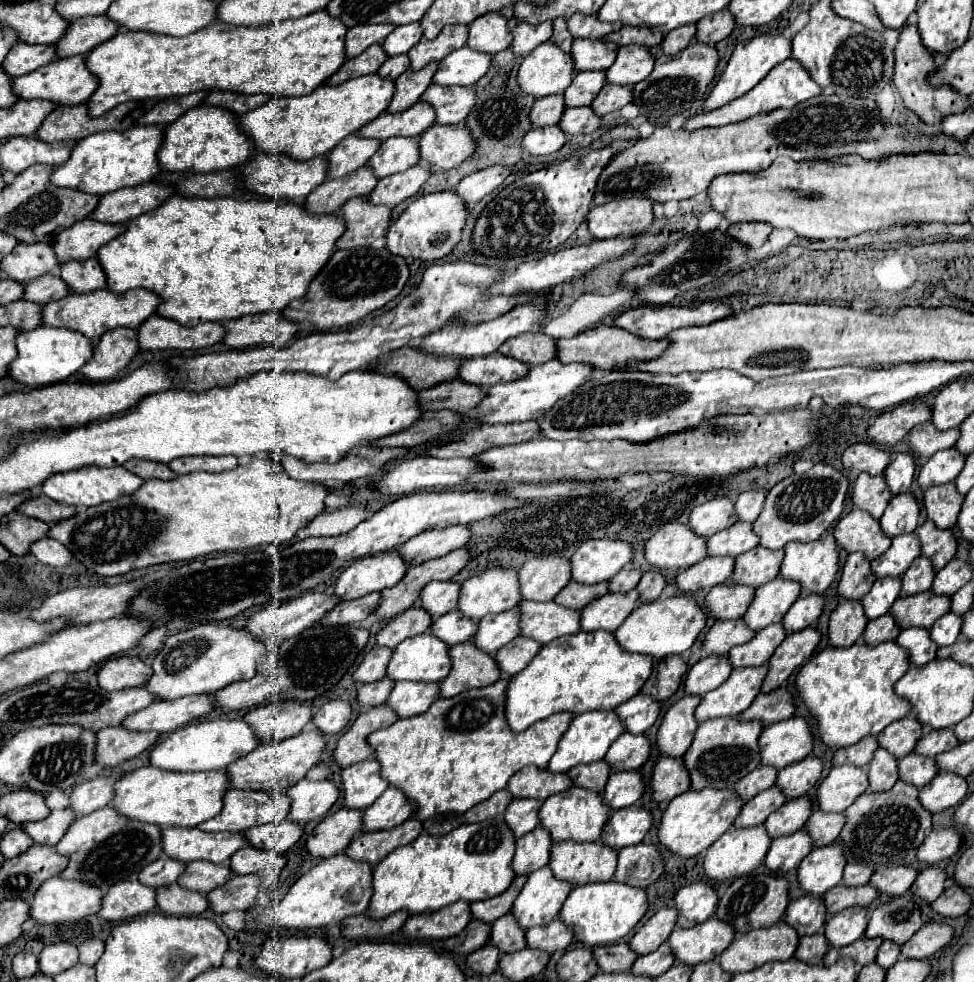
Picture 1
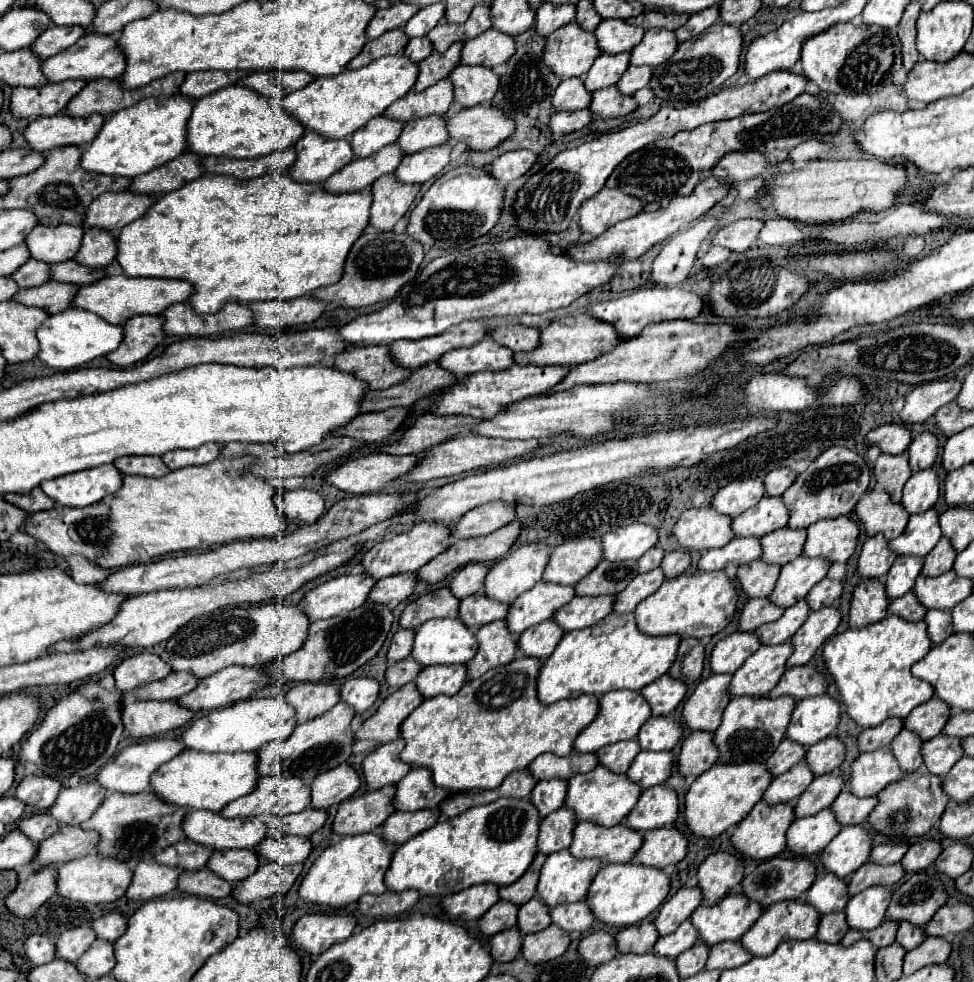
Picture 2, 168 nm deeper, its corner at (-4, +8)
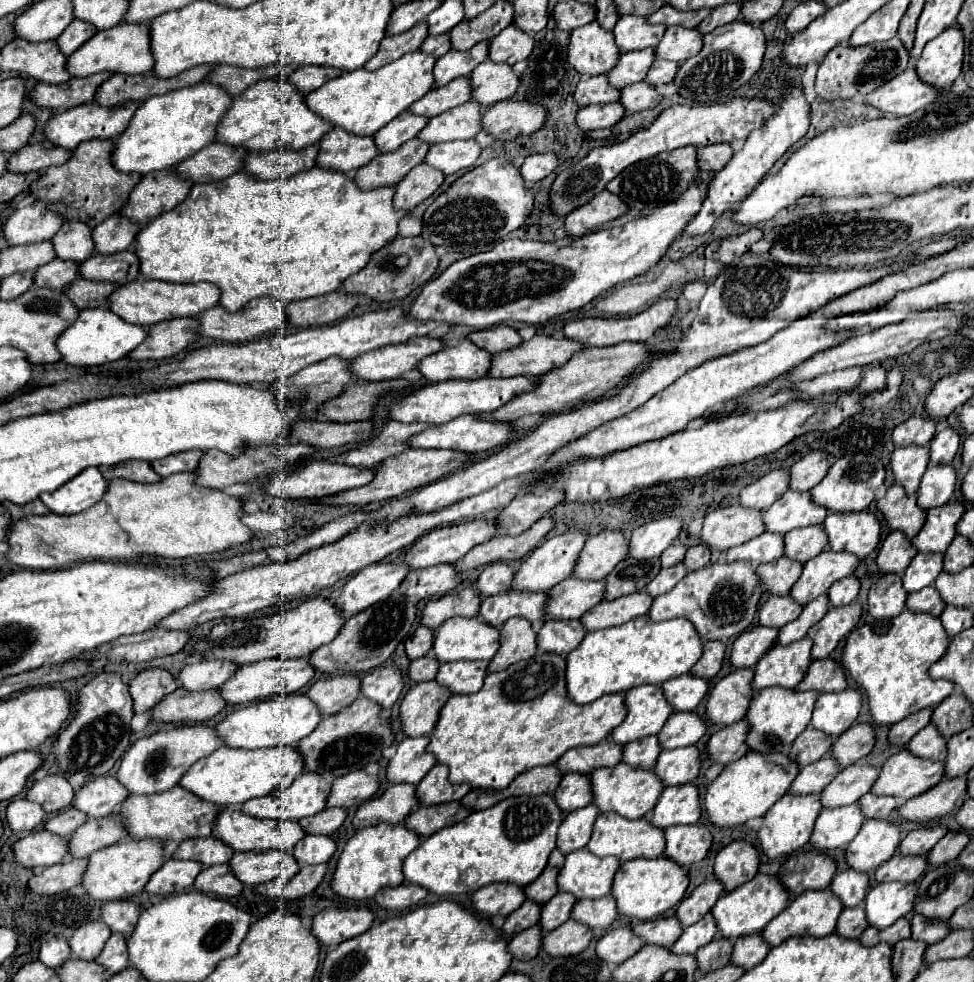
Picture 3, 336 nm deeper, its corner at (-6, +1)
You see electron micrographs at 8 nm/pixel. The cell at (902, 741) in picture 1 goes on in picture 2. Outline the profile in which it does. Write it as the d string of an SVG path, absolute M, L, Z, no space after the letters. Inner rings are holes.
M933 697L905 717L905 729L915 731L923 741L927 741L943 731L945 721L949 721L949 715L951 707L947 703L941 703L941 699Z

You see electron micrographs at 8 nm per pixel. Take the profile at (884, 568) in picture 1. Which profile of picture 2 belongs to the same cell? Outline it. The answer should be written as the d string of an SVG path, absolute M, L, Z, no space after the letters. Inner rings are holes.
M935 509L911 515L905 533L889 541L889 547L899 555L925 557L941 539L941 527L937 523L939 515Z

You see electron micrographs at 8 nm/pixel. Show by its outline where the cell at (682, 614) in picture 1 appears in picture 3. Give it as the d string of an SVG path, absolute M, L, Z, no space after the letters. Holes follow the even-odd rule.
M731 562L731 564L711 564L707 568L695 570L691 574L687 574L671 592L657 596L647 612L647 616L651 618L651 622L665 622L665 620L673 620L673 618L687 618L695 630L699 632L699 638L705 640L719 640L719 642L727 642L729 638L745 632L757 614L759 608L759 596L761 596L763 588L759 586L759 578L755 578L755 564L751 562Z

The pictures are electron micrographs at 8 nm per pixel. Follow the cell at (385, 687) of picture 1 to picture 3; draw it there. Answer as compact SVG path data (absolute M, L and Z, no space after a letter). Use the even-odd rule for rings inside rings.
M431 654L417 658L409 664L407 676L413 682L425 682L425 680L433 680L435 678L435 670L439 668L439 662L435 662L435 658L431 658Z

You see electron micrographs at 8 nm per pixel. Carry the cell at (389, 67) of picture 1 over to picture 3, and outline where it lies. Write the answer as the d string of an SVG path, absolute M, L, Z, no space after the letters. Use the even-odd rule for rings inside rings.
M441 34L441 36L427 36L425 42L421 44L419 52L423 54L429 54L433 58L441 58L445 52L451 50L451 44L449 44L449 38L447 34Z

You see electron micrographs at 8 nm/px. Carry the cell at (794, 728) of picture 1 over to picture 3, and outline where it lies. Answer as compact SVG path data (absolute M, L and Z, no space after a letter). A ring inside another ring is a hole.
M847 688L835 694L819 694L815 702L811 726L815 726L815 730L825 732L831 738L837 738L849 726L853 726L859 710L861 710L859 690Z

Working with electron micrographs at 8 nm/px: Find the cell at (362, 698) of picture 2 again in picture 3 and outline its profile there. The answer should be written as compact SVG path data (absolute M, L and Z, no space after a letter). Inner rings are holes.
M375 668L361 678L361 696L373 700L381 708L391 708L403 688L401 672L395 668Z

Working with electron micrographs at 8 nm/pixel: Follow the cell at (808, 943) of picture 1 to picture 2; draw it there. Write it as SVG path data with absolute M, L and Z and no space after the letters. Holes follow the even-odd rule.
M835 911L821 917L817 939L825 943L839 943L847 931L849 931L849 925L845 923L845 913Z

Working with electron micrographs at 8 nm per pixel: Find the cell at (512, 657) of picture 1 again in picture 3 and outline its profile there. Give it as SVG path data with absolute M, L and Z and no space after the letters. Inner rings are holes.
M579 620L571 622L545 622L543 628L537 634L537 650L565 656L569 654L579 642L587 630L583 630Z

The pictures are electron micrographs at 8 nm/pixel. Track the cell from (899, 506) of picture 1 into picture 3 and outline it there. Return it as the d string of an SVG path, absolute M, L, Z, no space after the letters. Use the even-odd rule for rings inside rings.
M929 466L917 490L917 504L923 510L943 506L951 500L957 484L953 466Z

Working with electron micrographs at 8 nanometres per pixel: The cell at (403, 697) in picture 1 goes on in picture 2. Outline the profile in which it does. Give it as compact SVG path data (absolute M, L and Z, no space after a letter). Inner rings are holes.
M437 665L425 667L415 685L425 699L435 695L455 695L467 681L467 665Z

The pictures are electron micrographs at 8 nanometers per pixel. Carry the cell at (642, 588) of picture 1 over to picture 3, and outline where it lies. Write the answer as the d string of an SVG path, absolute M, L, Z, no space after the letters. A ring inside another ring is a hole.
M703 544L693 546L693 548L687 550L683 566L687 568L687 572L695 572L695 570L699 570L699 568L709 564L709 556L711 556L711 552L709 552L707 546L703 546Z

